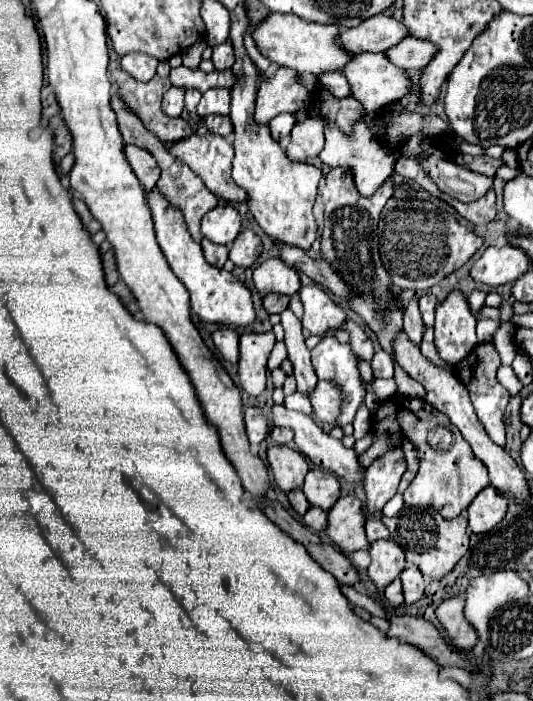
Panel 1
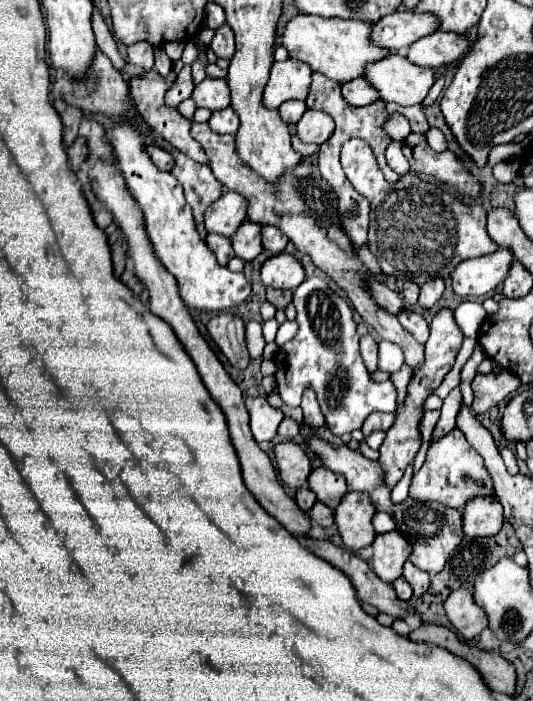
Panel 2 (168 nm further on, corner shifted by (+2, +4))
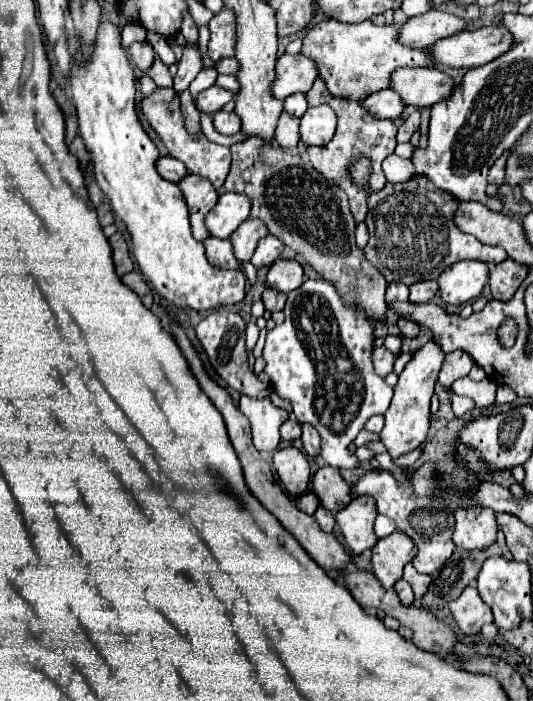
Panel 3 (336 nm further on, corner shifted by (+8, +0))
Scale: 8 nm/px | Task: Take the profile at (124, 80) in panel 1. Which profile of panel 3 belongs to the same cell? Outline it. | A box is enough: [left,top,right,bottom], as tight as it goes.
[142,88,232,190]

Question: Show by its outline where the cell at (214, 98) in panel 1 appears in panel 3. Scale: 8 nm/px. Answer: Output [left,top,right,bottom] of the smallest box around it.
[198,86,234,114]

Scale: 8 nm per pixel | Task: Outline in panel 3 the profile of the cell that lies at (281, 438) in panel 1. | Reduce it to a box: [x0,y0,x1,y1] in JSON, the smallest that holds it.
[280,418,302,440]

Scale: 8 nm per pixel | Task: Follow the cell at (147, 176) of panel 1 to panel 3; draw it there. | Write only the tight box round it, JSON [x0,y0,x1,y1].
[156,156,188,184]

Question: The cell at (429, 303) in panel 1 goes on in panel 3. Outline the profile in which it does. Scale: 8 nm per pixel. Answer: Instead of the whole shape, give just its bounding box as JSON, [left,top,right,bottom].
[410,280,438,304]

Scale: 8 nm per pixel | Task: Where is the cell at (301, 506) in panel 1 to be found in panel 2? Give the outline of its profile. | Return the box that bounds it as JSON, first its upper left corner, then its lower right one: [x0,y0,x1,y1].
[296,486,316,512]

